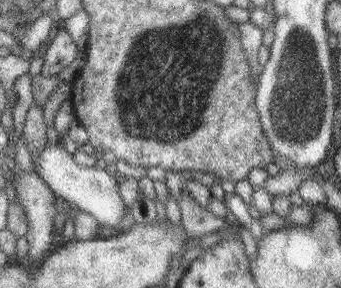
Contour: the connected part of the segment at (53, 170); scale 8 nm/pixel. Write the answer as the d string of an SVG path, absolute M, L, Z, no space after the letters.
M60 141L54 145L45 144L45 148L30 154L30 157L34 172L54 196L64 199L67 204L75 206L76 210L95 218L98 227L117 228L126 214L127 207L120 199L117 181L110 169L83 167L76 164L72 155L62 148Z

